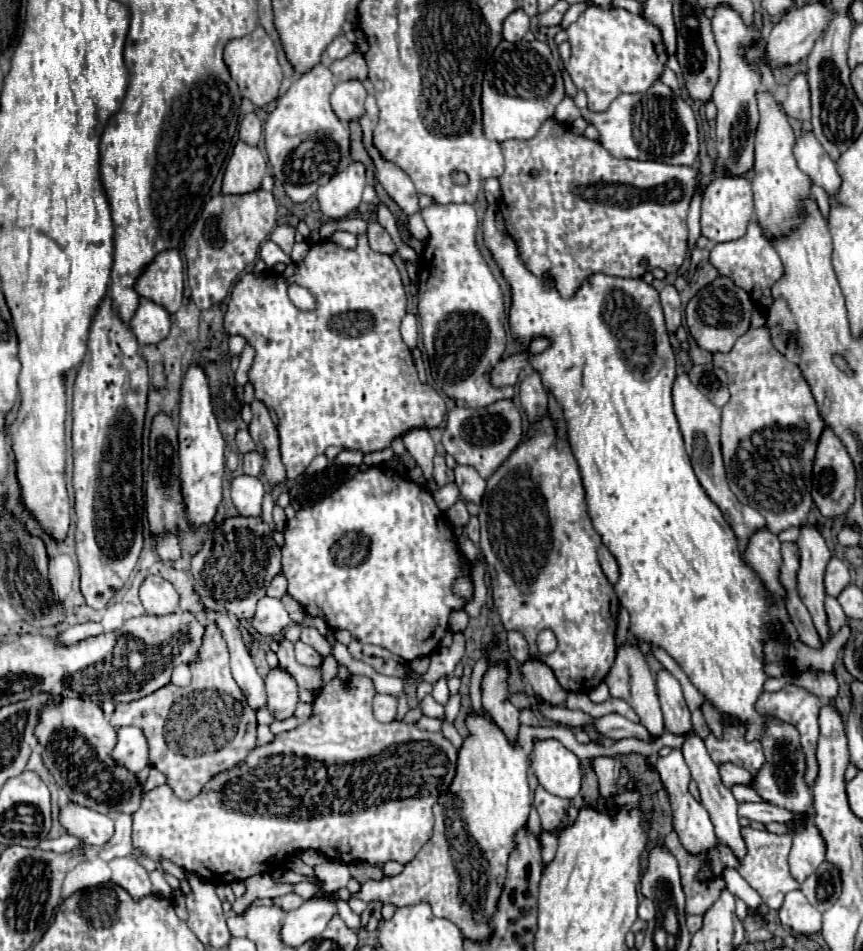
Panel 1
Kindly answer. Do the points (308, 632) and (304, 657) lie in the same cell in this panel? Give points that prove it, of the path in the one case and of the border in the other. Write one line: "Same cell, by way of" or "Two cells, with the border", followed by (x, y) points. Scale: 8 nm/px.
Two cells, with the border (300, 640), (303, 643), (306, 643), (307, 645), (313, 647), (313, 649), (317, 650), (324, 658)

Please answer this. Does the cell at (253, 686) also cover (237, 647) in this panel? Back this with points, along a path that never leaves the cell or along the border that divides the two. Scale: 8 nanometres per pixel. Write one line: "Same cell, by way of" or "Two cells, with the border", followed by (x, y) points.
Same cell, by way of (246, 667)

